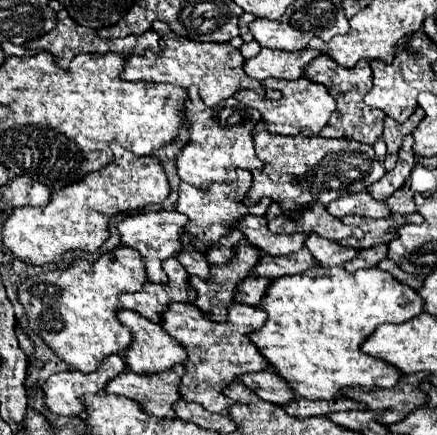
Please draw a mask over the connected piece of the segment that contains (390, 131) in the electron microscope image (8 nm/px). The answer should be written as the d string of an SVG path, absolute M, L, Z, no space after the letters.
M387 117L383 121L383 135L381 135L381 139L387 145L387 159L383 163L385 169L391 171L395 167L395 163L397 163L397 151L399 151L401 143L403 143L403 137L407 133L411 133L417 125L419 125L419 121L415 123L415 121L411 121L411 117L405 123L401 123L401 125L395 119L391 119L391 117Z

